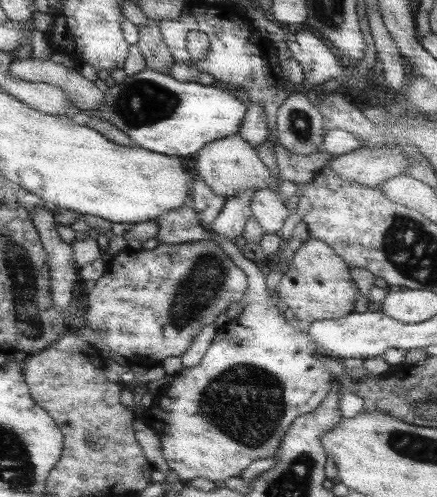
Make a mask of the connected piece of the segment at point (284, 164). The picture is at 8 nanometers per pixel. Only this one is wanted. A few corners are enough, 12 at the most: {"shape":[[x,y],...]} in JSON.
{"shape":[[277,142],[281,176],[296,183],[311,181],[334,157],[319,150],[301,156]]}

